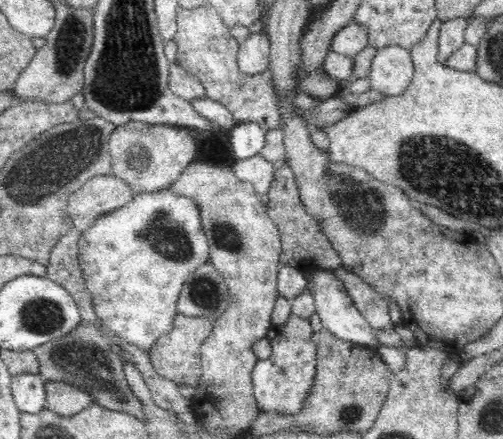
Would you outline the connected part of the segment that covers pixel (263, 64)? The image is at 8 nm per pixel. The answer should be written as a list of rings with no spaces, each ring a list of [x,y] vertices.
[[[265,29],[251,33],[241,44],[237,61],[244,74],[268,74],[270,63],[270,40]]]

